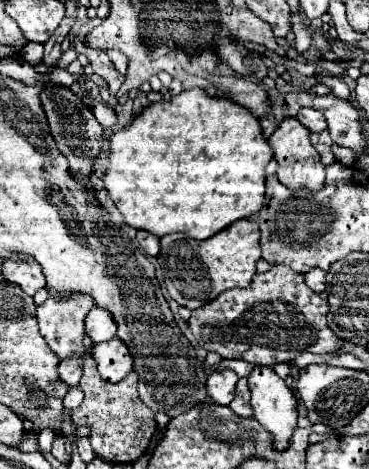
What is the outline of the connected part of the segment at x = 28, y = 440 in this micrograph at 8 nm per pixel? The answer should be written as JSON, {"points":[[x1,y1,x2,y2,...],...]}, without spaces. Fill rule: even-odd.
{"points":[[23,433,23,439,19,443,19,451,23,451,23,453,37,451,37,433]]}

